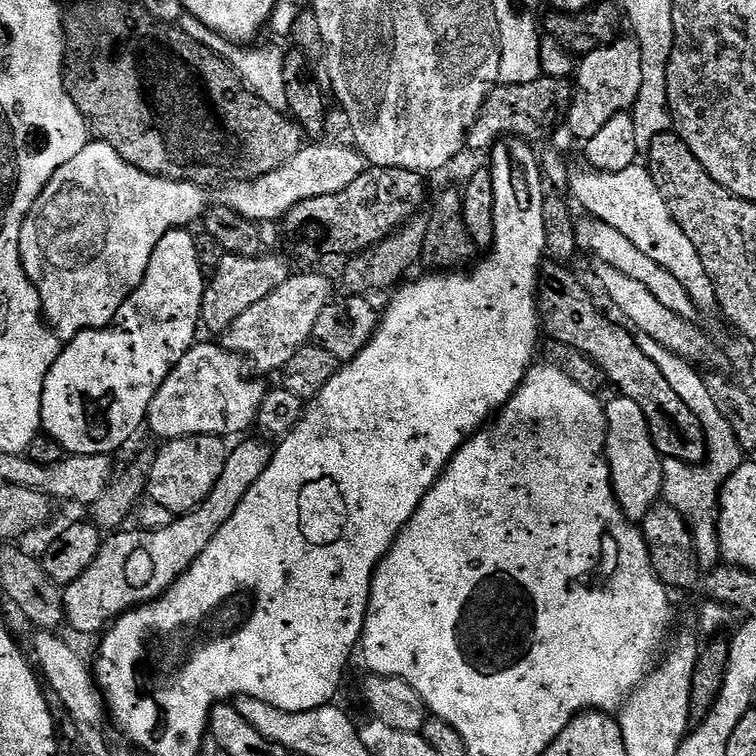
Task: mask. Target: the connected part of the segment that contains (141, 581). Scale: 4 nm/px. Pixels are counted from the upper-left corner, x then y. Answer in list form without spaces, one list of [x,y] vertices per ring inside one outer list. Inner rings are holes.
[[[243,440],[239,441],[241,444],[237,448],[229,451],[222,478],[218,478],[212,493],[196,507],[195,512],[177,515],[172,524],[162,529],[120,530],[101,543],[98,558],[90,564],[90,570],[63,589],[64,615],[69,629],[103,633],[123,612],[163,596],[199,558],[202,550],[210,546],[214,534],[218,534],[218,530],[230,522],[250,486],[262,478],[266,466],[272,461],[271,447],[267,448],[260,440]]]

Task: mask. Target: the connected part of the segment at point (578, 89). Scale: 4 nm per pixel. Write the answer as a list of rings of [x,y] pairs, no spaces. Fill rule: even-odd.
[[[621,38],[614,41],[610,46],[594,50],[579,61],[578,71],[574,76],[574,95],[572,97],[572,109],[568,112],[567,127],[571,128],[575,139],[587,142],[610,122],[620,112],[628,112],[635,104],[638,94],[642,90],[642,50],[640,45],[632,38]]]

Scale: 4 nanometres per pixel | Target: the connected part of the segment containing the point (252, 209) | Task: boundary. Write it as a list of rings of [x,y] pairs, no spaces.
[[[312,142],[309,148],[308,145],[301,147],[300,153],[294,158],[290,158],[290,162],[286,162],[281,168],[270,174],[260,176],[257,180],[241,180],[233,183],[229,187],[233,188],[222,198],[223,203],[248,220],[255,222],[279,221],[291,208],[298,206],[298,202],[306,202],[310,198],[318,198],[326,194],[338,194],[338,190],[346,190],[346,186],[350,186],[350,182],[354,182],[354,178],[358,178],[366,171],[365,157],[355,147],[347,148],[344,144],[320,143],[324,142]]]

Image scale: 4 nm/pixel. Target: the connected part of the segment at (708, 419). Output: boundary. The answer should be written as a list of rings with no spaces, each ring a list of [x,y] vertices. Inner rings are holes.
[[[648,336],[639,337],[642,350],[655,362],[658,370],[666,374],[666,382],[670,382],[682,398],[694,410],[694,414],[702,422],[704,437],[708,443],[708,458],[702,464],[687,464],[682,460],[671,458],[664,460],[664,490],[663,499],[678,510],[688,521],[692,536],[695,540],[696,559],[701,565],[715,565],[721,559],[720,554],[720,492],[724,483],[745,463],[746,453],[741,448],[738,438],[734,438],[734,430],[730,430],[730,422],[722,418],[714,398],[710,398],[710,390],[706,390],[706,382],[701,373],[696,373],[689,361],[682,357],[667,352],[658,342],[654,342]],[[715,560],[717,560],[715,562]]]

